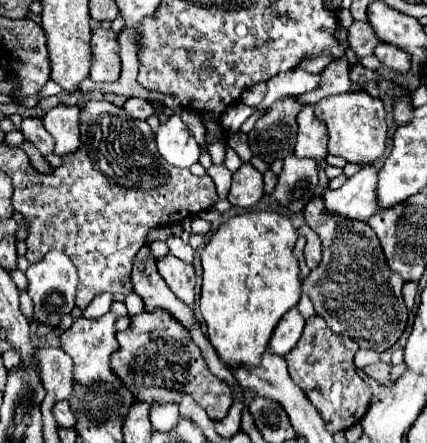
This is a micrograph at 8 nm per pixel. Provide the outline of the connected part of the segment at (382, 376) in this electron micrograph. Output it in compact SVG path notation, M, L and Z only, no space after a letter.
M377 360L377 362L369 364L369 366L365 366L365 368L363 368L363 372L365 372L369 378L373 378L373 380L381 382L383 386L393 388L393 380L389 378L389 364L385 364L385 362Z

